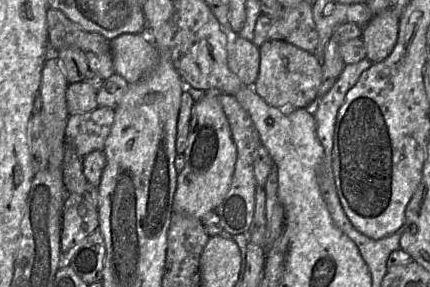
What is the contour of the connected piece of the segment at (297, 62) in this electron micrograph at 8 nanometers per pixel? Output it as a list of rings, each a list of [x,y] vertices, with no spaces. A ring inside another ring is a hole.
[[[280,40],[266,41],[259,47],[259,53],[260,69],[252,85],[254,91],[276,108],[313,108],[322,80],[322,65],[314,54]]]

